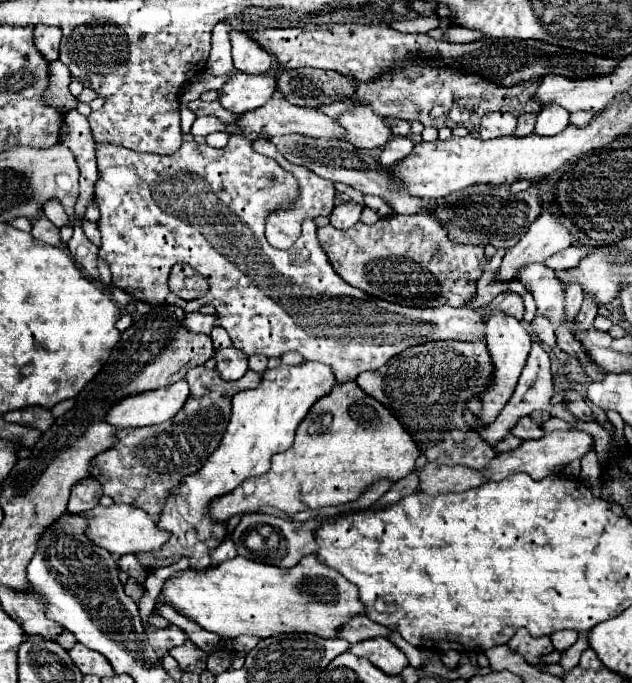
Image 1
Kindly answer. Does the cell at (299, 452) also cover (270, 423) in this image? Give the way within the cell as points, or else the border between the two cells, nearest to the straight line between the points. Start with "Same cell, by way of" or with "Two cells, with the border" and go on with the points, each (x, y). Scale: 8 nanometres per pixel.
Two cells, with the border (265, 474), (271, 469), (272, 457), (275, 454), (285, 452), (285, 450), (288, 450), (293, 445), (295, 432), (311, 408)

